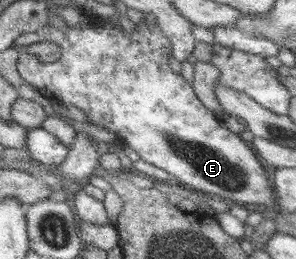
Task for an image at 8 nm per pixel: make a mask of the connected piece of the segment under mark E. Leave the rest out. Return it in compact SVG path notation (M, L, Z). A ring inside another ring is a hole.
M101 20L101 26L91 24L91 26L85 28L70 28L69 30L65 30L65 32L63 32L63 30L59 30L59 28L47 27L36 33L37 34L31 34L31 36L21 36L21 38L19 38L18 48L22 52L19 68L22 76L25 77L25 80L39 88L45 96L49 96L49 98L57 98L57 100L62 101L65 105L79 107L80 110L88 114L88 118L90 118L90 122L92 122L92 124L106 126L110 132L114 132L116 134L119 142L134 149L145 161L168 171L170 175L177 178L179 184L182 184L189 189L195 189L196 191L217 195L232 203L255 204L258 207L258 211L261 211L266 207L273 208L273 204L278 204L278 202L276 202L276 192L274 191L274 187L271 189L267 172L265 172L263 165L261 165L259 160L256 158L253 150L245 144L243 139L239 137L239 134L229 132L229 130L227 130L227 128L225 128L225 126L223 126L223 124L215 118L215 114L213 114L212 111L209 112L209 110L207 110L207 108L205 108L205 106L197 100L197 96L195 96L195 92L193 92L191 84L187 84L187 82L183 80L183 75L175 74L175 72L171 70L171 55L174 51L174 47L171 44L171 38L167 36L159 22L151 24L151 22L144 20L138 26L123 24L122 28L115 28L115 26L111 26L111 24L107 24L107 22L103 22L103 20ZM45 41L55 42L63 48L64 54L58 61L54 63L43 63L39 60L39 58L37 58L37 56L31 55L31 53L26 50L28 46L31 46L31 44Z

